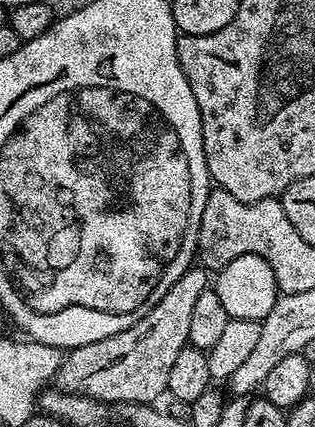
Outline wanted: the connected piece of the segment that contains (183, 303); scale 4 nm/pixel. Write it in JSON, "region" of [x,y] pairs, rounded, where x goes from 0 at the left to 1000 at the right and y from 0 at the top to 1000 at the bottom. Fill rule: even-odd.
{"region":[[[610,623],[457,745],[438,747],[403,773],[225,817],[175,876],[175,906],[337,946],[492,944],[495,932],[524,925],[537,869],[571,820],[600,803],[600,747],[610,745],[616,710],[663,665],[663,639],[635,623]]]}

